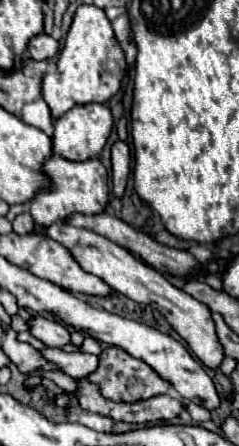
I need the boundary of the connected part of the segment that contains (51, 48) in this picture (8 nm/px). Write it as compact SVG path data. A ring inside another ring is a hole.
M40 33L36 37L30 39L28 43L28 51L30 57L36 61L44 61L44 59L52 59L58 53L58 41L54 41L50 35Z

